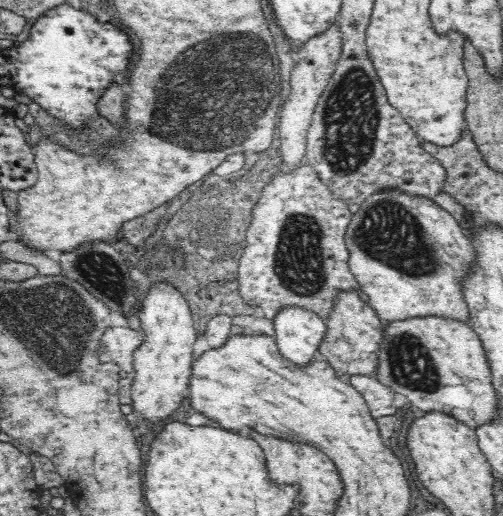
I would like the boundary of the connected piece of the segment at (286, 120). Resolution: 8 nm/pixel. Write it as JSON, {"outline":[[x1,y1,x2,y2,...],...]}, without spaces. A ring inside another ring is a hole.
{"outline":[[337,23,331,24,323,33,318,33,298,49,300,60,291,70,289,95,281,105,281,114,278,116,278,130,280,131,281,162,284,169,295,169,306,160,306,135,312,122,312,115,318,99,328,81,332,78,336,65,340,60,342,48,342,33]]}

